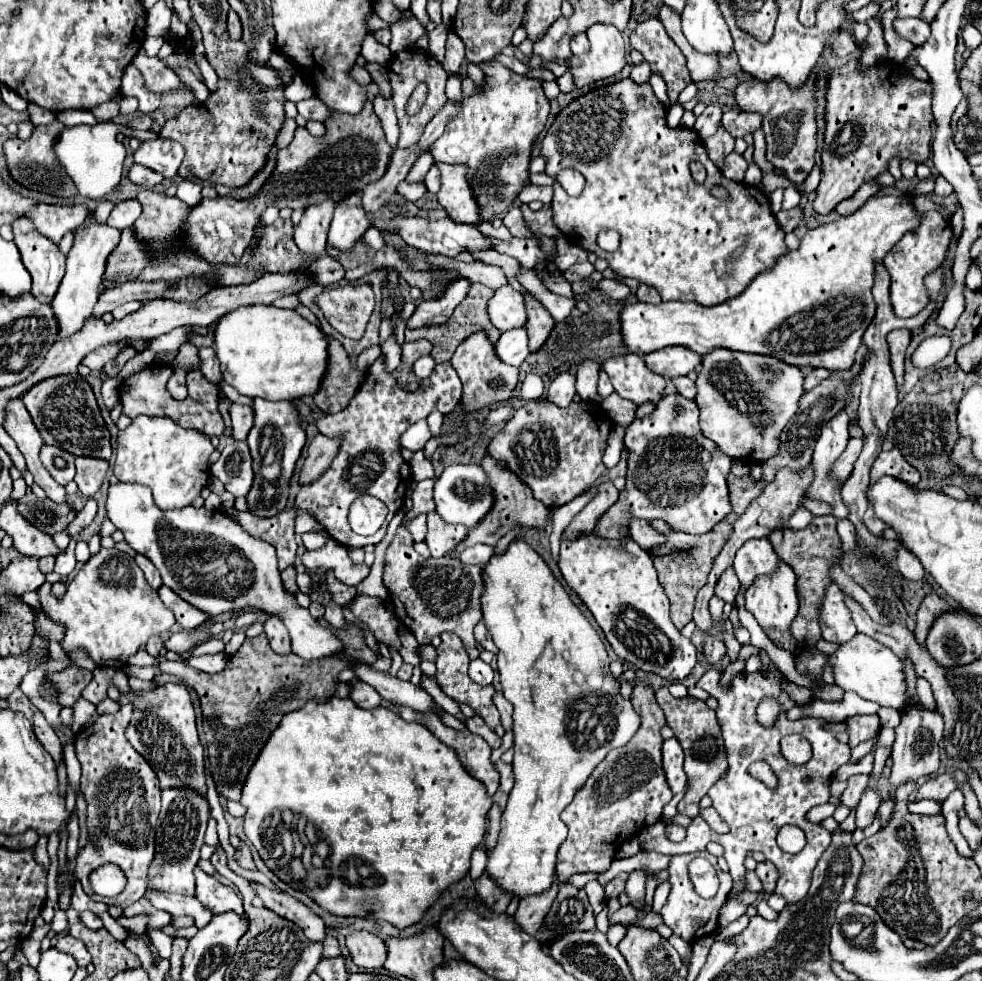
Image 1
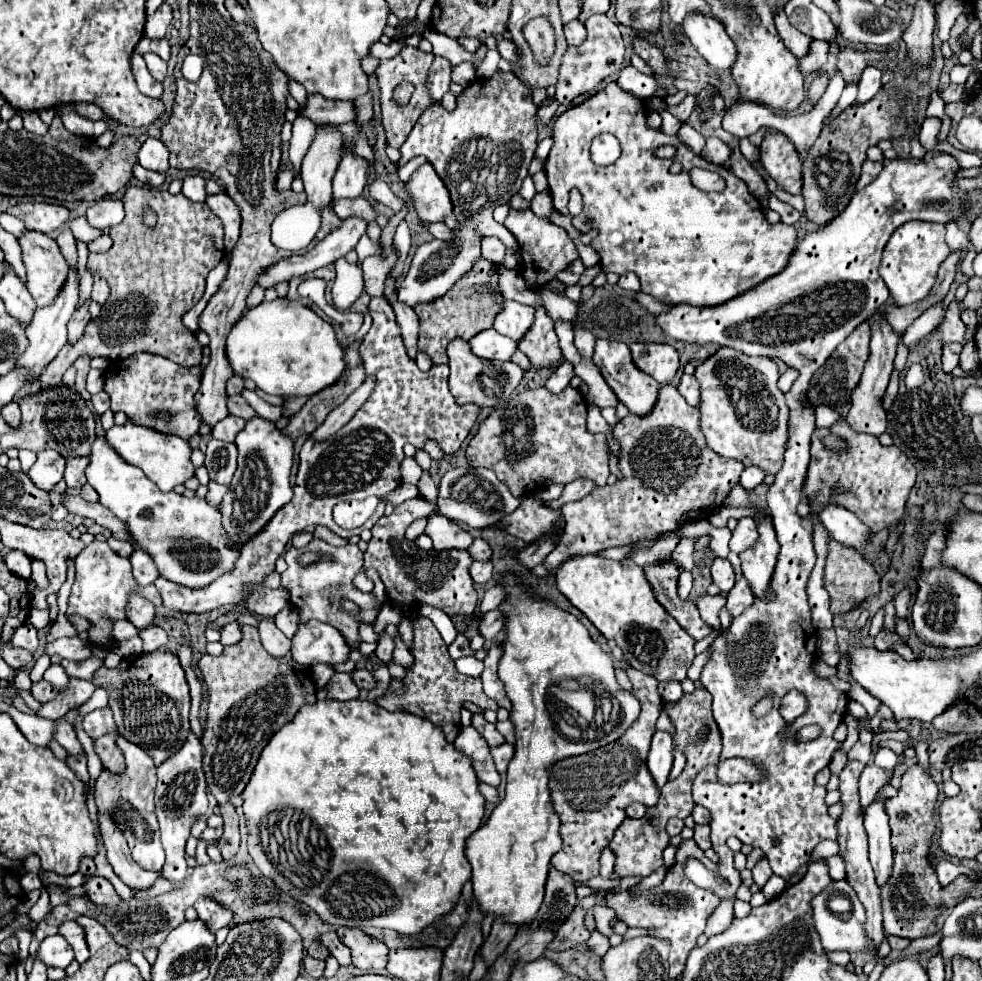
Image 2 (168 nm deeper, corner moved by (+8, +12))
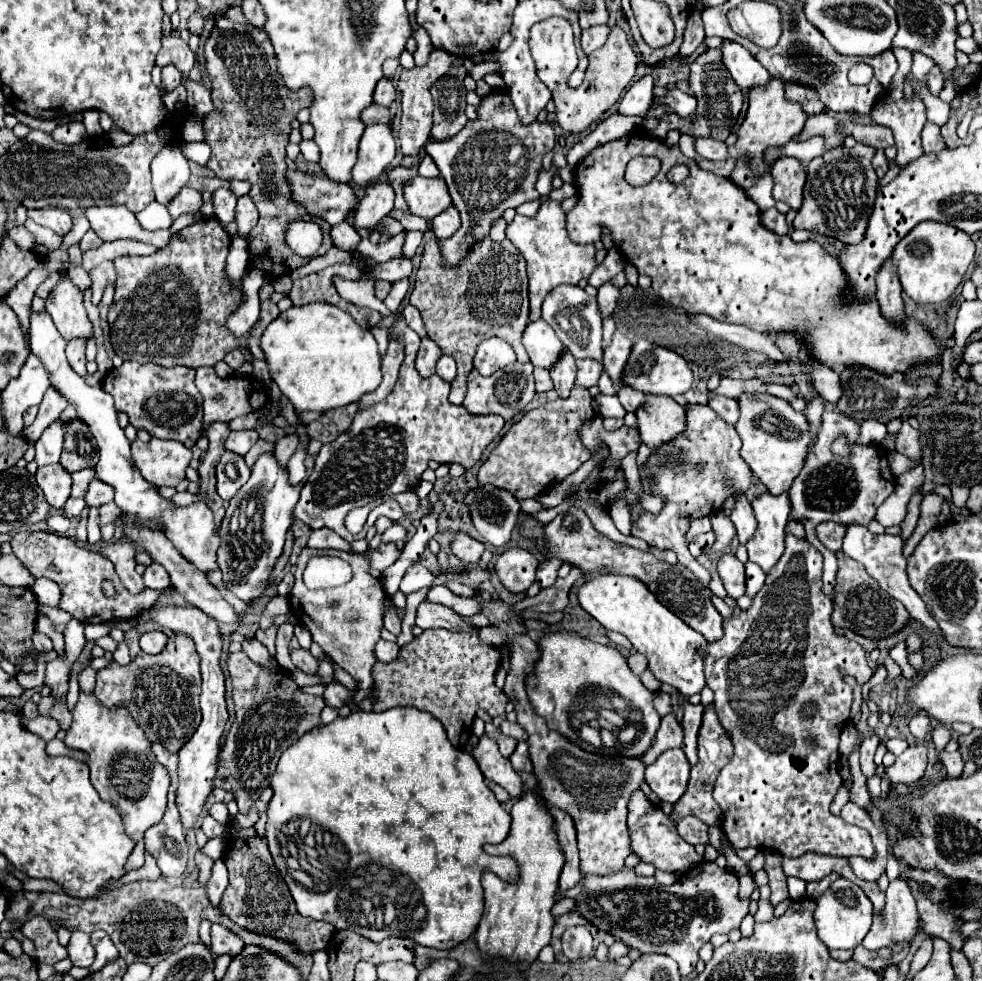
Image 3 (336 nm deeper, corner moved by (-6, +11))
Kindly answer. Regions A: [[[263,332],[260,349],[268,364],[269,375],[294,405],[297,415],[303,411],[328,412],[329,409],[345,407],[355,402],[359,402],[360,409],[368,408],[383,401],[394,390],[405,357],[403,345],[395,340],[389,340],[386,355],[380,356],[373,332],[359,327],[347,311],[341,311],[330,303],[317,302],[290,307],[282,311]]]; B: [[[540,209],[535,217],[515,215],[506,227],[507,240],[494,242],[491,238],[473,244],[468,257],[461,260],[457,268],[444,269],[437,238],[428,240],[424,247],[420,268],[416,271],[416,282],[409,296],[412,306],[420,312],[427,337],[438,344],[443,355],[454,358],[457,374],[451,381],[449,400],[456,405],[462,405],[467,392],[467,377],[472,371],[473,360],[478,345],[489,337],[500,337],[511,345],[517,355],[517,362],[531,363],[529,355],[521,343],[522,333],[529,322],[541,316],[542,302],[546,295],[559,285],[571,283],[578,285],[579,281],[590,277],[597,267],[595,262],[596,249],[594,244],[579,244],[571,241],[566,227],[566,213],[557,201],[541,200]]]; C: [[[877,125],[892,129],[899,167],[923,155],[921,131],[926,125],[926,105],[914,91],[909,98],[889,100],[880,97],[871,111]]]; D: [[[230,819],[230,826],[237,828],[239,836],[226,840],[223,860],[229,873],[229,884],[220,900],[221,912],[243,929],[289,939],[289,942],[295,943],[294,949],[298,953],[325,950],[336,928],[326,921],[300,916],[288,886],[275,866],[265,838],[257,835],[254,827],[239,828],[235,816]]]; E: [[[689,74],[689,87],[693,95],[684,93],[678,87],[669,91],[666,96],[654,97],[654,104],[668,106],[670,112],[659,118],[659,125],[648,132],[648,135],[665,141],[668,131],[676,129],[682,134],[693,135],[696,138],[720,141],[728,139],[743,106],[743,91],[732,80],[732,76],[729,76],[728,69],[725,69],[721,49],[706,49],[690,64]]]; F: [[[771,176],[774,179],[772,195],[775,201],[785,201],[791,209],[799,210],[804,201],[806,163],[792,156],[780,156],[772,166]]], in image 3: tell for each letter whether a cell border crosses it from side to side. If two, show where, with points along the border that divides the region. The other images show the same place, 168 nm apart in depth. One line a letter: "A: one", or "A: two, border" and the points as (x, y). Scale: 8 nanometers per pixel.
A: two, border (381, 356), (381, 381), (376, 388), (368, 391), (359, 401)
B: two, border (507, 240), (511, 242), (524, 259), (528, 278), (530, 321)
C: one
D: one
E: two, border (692, 95), (696, 99), (696, 108), (693, 113), (688, 116), (680, 116), (670, 111)
F: one

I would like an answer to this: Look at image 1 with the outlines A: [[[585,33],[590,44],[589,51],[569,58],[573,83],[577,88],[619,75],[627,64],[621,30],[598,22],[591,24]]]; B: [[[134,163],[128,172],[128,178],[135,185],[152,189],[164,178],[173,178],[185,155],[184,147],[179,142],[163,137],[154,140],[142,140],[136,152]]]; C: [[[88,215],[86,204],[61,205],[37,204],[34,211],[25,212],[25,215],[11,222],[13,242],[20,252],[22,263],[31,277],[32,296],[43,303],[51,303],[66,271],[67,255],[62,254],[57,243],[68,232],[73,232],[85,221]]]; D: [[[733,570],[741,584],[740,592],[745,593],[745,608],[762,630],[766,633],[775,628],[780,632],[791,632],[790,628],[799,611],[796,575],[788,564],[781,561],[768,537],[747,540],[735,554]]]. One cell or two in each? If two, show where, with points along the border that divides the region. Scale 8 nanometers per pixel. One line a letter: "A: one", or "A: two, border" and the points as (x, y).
A: one
B: two, border (135, 163), (145, 165), (164, 177)
C: two, border (24, 215), (33, 222), (40, 232), (56, 243)
D: two, border (781, 561), (774, 574), (759, 576), (745, 593)

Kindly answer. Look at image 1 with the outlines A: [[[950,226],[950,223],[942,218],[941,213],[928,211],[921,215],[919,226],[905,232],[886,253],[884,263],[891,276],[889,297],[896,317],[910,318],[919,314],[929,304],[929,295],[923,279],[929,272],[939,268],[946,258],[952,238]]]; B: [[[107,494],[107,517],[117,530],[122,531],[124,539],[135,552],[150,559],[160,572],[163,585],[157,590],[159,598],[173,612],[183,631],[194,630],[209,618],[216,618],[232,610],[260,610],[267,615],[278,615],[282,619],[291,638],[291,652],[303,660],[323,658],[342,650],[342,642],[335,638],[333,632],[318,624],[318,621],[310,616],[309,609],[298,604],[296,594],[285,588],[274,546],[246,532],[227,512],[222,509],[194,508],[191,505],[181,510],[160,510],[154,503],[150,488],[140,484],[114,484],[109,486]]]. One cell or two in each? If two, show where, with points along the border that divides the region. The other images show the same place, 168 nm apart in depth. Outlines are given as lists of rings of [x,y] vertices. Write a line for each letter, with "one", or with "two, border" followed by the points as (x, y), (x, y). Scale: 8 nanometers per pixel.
A: one
B: two, border (163, 585), (172, 589), (186, 602), (203, 611), (209, 617)

